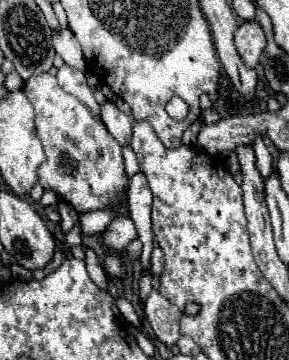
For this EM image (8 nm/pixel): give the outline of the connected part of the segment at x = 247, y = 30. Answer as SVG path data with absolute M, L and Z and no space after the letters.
M246 21L238 27L238 31L234 35L234 45L236 45L236 51L242 57L242 61L248 67L256 67L260 61L262 49L266 45L264 31L260 29L260 25L256 21Z

